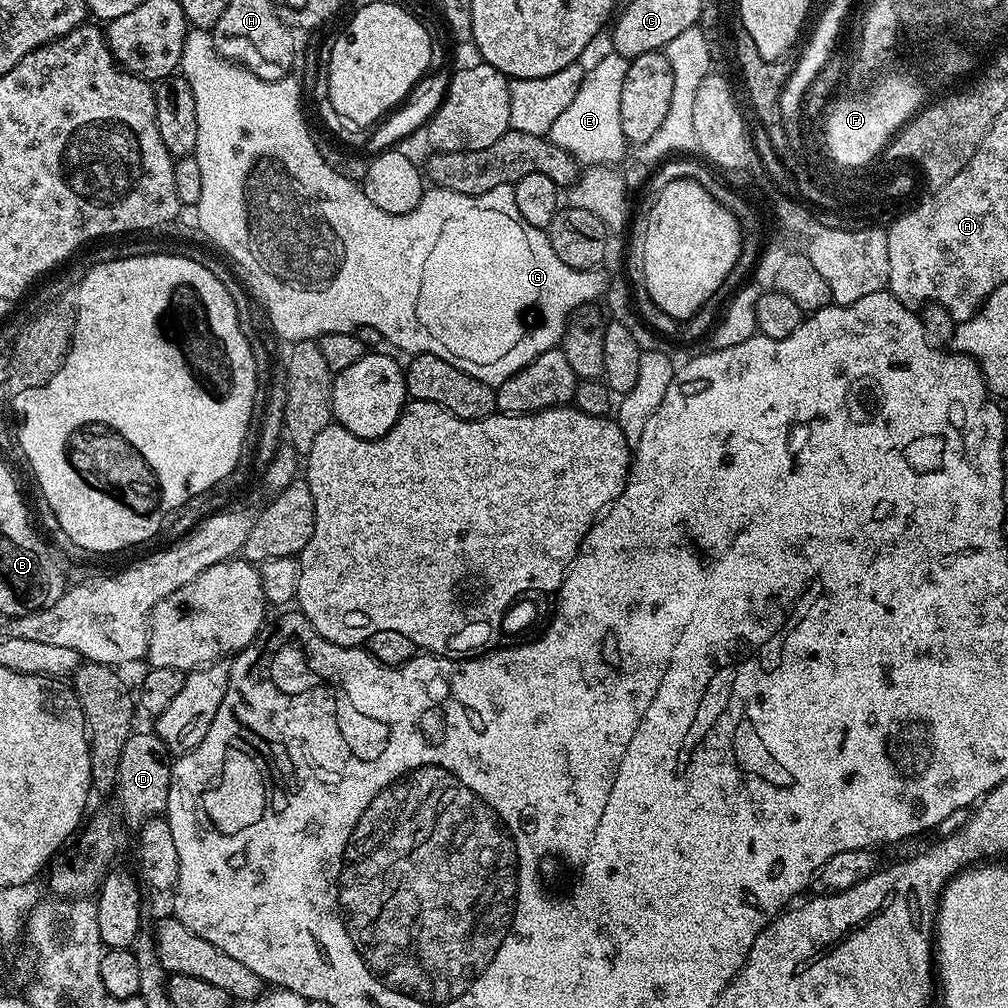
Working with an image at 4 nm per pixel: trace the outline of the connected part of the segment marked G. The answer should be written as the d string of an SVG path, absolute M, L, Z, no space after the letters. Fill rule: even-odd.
M204 30L189 31L179 71L194 90L198 122L198 146L194 155L198 167L202 169L202 198L194 206L196 220L210 243L217 244L233 265L236 263L238 267L248 271L249 278L264 295L264 304L268 307L268 320L272 323L273 330L282 339L288 340L287 342L310 340L335 332L352 332L362 326L374 326L374 330L378 330L378 334L382 334L389 345L392 343L394 347L408 352L407 354L434 354L450 362L450 366L458 366L458 370L466 370L466 374L495 386L518 374L518 370L534 362L538 354L557 347L564 337L564 328L573 313L603 294L604 287L608 284L603 271L566 266L566 262L562 262L562 258L554 254L554 246L550 246L547 231L525 224L522 214L518 214L518 202L514 202L514 187L503 184L494 186L494 190L486 194L471 196L432 186L425 191L412 212L397 216L386 214L386 210L378 210L378 206L374 206L374 202L366 198L359 183L336 173L319 154L317 137L308 133L308 124L304 121L304 108L300 105L300 84L295 80L295 75L289 74L280 80L262 80L239 64L217 56L216 48L212 45L212 37ZM532 304L534 310L538 310L538 316L520 316L520 312L532 308Z

